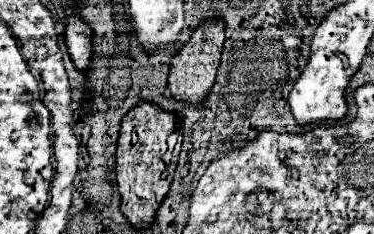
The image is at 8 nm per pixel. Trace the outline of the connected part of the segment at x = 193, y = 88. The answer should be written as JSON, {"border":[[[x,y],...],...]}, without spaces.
{"border":[[[213,20],[213,22],[203,22],[193,34],[191,40],[181,48],[179,54],[173,56],[171,60],[171,72],[169,72],[169,92],[175,100],[181,100],[185,104],[201,106],[209,94],[209,90],[215,84],[217,68],[221,62],[221,50],[223,50],[223,36],[225,24],[223,20]]]}

